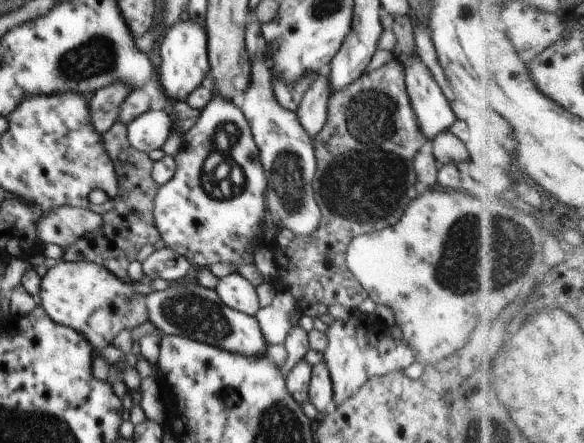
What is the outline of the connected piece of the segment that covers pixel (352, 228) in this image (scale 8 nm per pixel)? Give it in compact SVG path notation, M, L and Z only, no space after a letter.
M393 58L376 71L364 72L348 87L333 92L328 100L326 123L313 137L317 168L311 184L320 208L320 223L314 233L304 237L294 235L290 229L278 229L276 237L269 241L268 247L273 251L278 268L272 283L275 290L291 291L302 311L314 303L324 303L326 307L340 303L350 310L358 308L369 295L346 265L346 248L353 237L396 225L408 202L419 196L415 186L419 180L413 163L414 156L426 142L407 97L405 71L398 60Z

